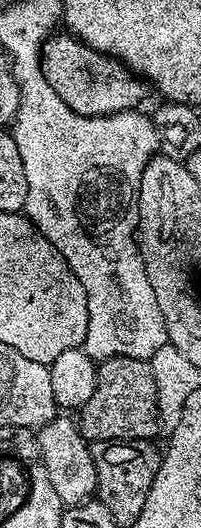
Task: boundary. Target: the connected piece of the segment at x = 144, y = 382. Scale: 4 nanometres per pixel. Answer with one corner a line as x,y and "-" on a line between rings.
112,357
97,364
98,376
92,397
80,408
76,422
90,443
117,443
128,439
153,440
160,431
156,405
156,381
149,362
132,357

